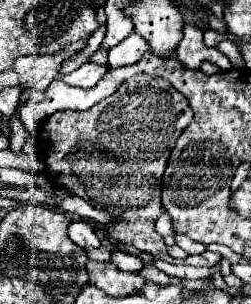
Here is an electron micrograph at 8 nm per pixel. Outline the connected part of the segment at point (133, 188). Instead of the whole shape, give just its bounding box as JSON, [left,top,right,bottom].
[41,74,193,264]

